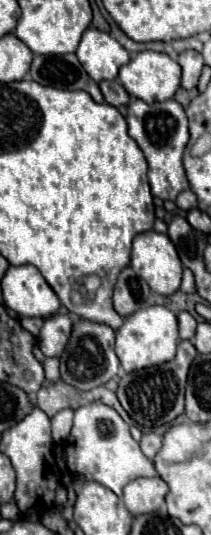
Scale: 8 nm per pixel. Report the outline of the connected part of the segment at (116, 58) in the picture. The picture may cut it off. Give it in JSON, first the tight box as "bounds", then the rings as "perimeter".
{"bounds":[76,28,130,80],"perimeter":[[[88,28],[76,50],[76,56],[92,80],[116,80],[120,66],[128,64],[130,54],[106,32]]]}

